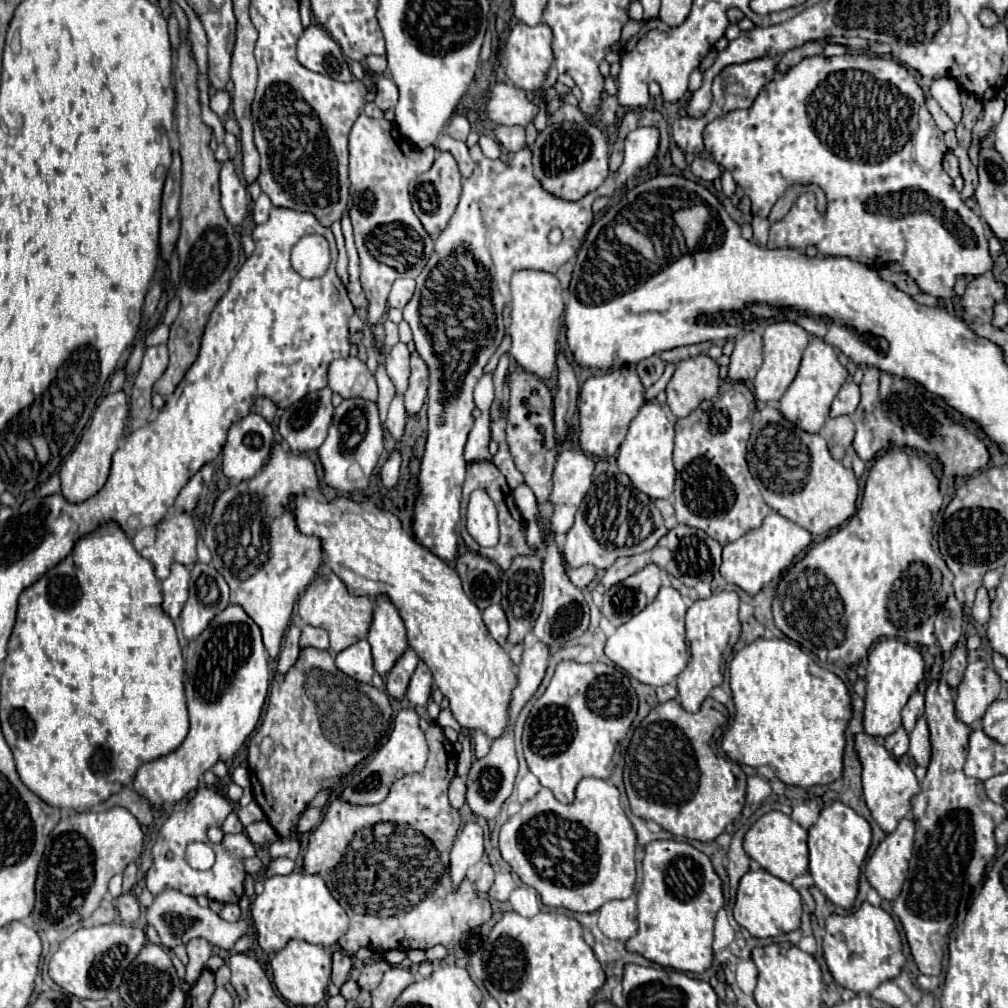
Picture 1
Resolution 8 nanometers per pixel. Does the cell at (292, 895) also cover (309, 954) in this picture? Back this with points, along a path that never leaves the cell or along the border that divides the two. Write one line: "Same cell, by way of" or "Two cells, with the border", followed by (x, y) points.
Two cells, with the border (271, 956), (284, 949), (290, 940), (303, 940), (313, 945), (322, 945), (331, 949)

